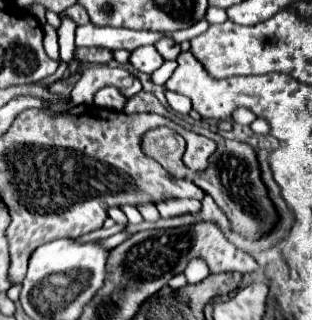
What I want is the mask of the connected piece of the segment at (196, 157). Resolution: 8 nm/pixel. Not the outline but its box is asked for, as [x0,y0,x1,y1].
[172,122,216,172]

